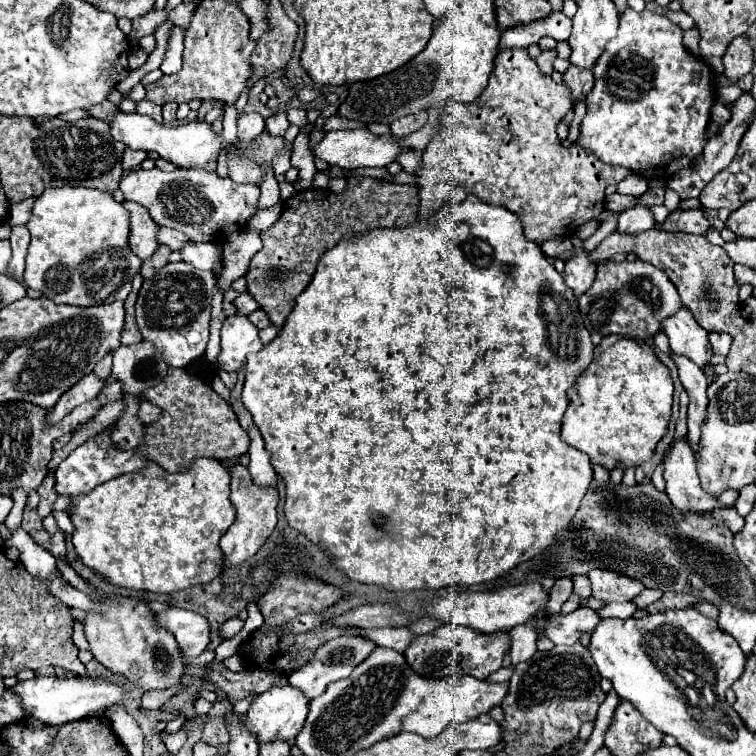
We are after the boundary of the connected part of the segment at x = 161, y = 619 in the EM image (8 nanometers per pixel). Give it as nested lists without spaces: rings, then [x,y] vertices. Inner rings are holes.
[[[170,608],[158,612],[158,624],[168,628],[188,656],[198,656],[210,644],[210,622],[192,610]]]

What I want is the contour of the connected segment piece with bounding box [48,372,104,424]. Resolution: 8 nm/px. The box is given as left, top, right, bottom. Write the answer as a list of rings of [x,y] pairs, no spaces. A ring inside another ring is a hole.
[[[92,372],[92,374],[86,374],[84,380],[76,382],[70,390],[66,390],[66,392],[60,396],[60,400],[56,402],[54,410],[52,410],[50,416],[48,416],[48,424],[60,422],[72,408],[76,408],[76,406],[80,406],[80,404],[96,398],[102,388],[104,388],[104,382],[102,382],[94,372]]]

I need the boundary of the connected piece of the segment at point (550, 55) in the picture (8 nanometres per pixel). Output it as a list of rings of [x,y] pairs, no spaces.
[[[542,50],[542,54],[538,56],[538,66],[544,74],[552,74],[554,72],[554,60],[556,60],[556,50]]]

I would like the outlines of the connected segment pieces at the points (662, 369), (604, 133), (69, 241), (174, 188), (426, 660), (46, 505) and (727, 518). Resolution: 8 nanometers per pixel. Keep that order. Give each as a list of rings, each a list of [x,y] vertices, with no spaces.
[[[610,334],[594,348],[594,358],[590,366],[576,378],[568,388],[568,410],[562,420],[562,440],[576,450],[582,450],[590,456],[592,464],[600,464],[606,470],[612,468],[630,468],[640,466],[650,460],[658,440],[666,434],[670,408],[672,408],[674,384],[670,370],[662,364],[654,350],[644,340],[634,340],[620,334]]]
[[[626,8],[620,14],[620,26],[618,26],[618,34],[616,38],[604,48],[602,56],[596,60],[594,64],[594,76],[596,76],[596,84],[590,90],[590,94],[586,96],[586,116],[582,118],[580,124],[580,138],[576,140],[578,146],[582,146],[584,150],[590,150],[594,156],[598,156],[602,162],[606,164],[614,164],[614,166],[624,166],[628,170],[632,170],[638,176],[644,176],[646,180],[670,180],[678,170],[684,168],[692,168],[698,160],[698,156],[702,156],[704,146],[708,142],[708,124],[710,124],[710,110],[716,102],[716,88],[714,88],[714,80],[712,80],[712,68],[706,60],[702,60],[700,56],[694,56],[690,50],[686,50],[686,46],[682,44],[682,28],[678,24],[672,24],[666,16],[656,14],[652,10],[644,10],[644,12],[634,12],[630,8]]]
[[[50,186],[34,202],[32,216],[26,224],[32,242],[26,256],[24,284],[32,290],[44,292],[44,296],[56,304],[72,306],[96,306],[114,300],[126,300],[132,288],[132,276],[140,270],[142,260],[128,248],[128,212],[118,204],[110,192],[84,188],[84,186]]]
[[[132,170],[120,180],[120,190],[126,200],[138,202],[148,208],[152,220],[160,226],[168,226],[184,232],[192,242],[214,242],[222,244],[226,238],[242,230],[258,212],[260,186],[258,184],[236,184],[230,178],[220,178],[216,172],[204,170],[184,170],[164,172],[152,170]]]
[[[444,624],[430,634],[416,636],[412,644],[406,648],[404,656],[408,664],[420,674],[428,678],[442,676],[462,676],[470,674],[478,680],[488,678],[492,672],[502,668],[504,656],[510,652],[510,634],[508,632],[476,632],[472,628],[460,628],[460,624]]]
[[[54,472],[52,474],[48,474],[46,478],[44,478],[44,482],[40,484],[40,488],[38,488],[38,494],[40,494],[40,504],[38,504],[38,514],[42,516],[42,518],[46,518],[50,512],[52,512],[52,506],[54,506],[54,500],[56,500],[56,496],[58,496],[58,492],[54,490],[54,482],[56,478],[54,478]]]
[[[734,508],[712,510],[712,512],[706,512],[706,514],[712,516],[712,518],[724,520],[724,524],[727,524],[734,534],[739,532],[745,523],[744,518]]]

